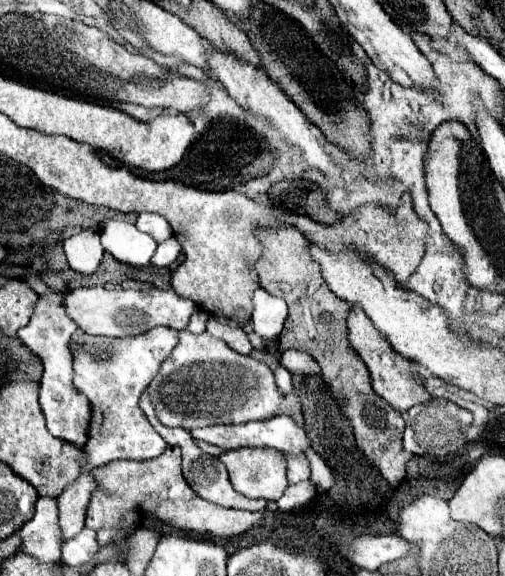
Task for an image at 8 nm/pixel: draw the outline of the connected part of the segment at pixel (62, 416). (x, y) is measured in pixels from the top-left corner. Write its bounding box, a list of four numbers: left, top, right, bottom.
[18,298,90,446]

